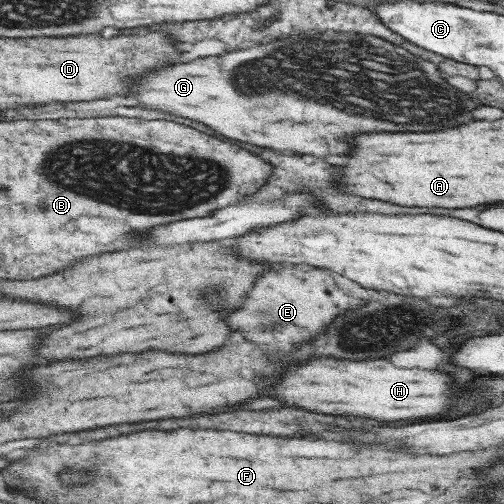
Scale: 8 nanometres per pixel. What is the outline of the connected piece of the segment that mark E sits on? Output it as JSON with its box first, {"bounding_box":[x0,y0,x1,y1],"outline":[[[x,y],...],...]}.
{"bounding_box":[225,263,368,350],"outline":[[[292,263],[275,264],[273,270],[263,272],[256,278],[253,288],[246,294],[244,303],[239,308],[229,309],[225,314],[231,328],[245,334],[247,340],[261,344],[263,348],[285,348],[289,350],[293,344],[313,338],[337,318],[337,314],[345,314],[347,310],[357,308],[368,302],[365,298],[357,298],[347,290],[337,290],[337,284],[329,270],[301,270]]]}

